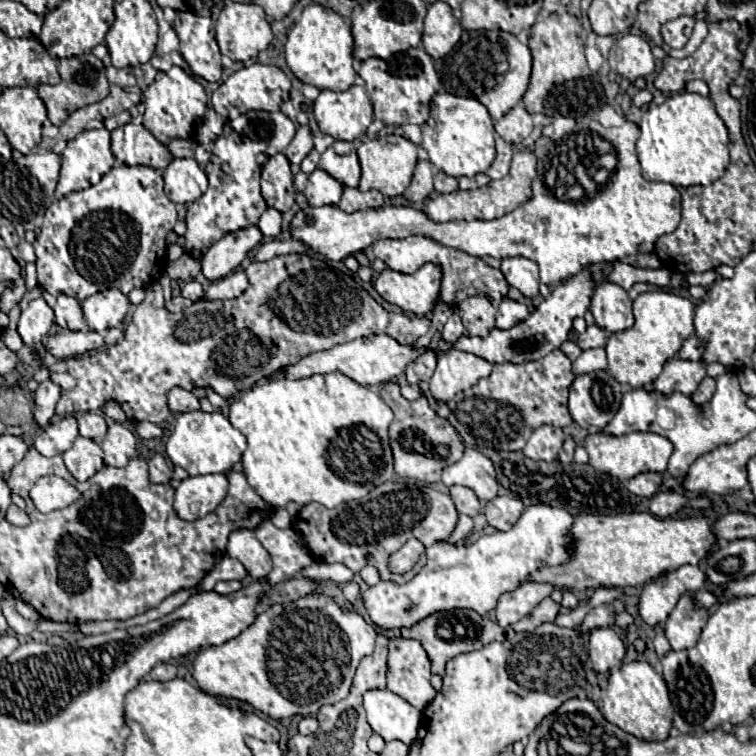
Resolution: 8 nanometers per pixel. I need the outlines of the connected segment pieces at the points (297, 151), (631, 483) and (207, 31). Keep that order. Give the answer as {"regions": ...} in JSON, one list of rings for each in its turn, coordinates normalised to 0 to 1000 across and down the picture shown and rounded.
{"regions":[[[[396,167],[390,183],[385,185],[385,190],[377,196],[377,206],[382,209],[382,214],[388,217],[398,217],[398,212],[414,198],[414,177],[409,167]]],[[[853,624],[853,627],[843,627],[835,635],[829,635],[829,646],[835,648],[835,653],[840,656],[866,656],[874,646],[874,635],[877,630],[869,624]]],[[[234,16],[229,37],[239,53],[237,69],[255,98],[271,103],[274,108],[290,108],[295,87],[282,26],[258,16]]]]}

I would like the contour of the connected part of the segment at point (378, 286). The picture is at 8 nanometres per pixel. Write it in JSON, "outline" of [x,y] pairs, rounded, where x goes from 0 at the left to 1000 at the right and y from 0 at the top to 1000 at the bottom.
{"outline":[[[562,349],[546,362],[509,354],[496,365],[493,378],[515,402],[528,405],[533,413],[562,418],[578,399],[581,373],[583,354],[578,349]]]}

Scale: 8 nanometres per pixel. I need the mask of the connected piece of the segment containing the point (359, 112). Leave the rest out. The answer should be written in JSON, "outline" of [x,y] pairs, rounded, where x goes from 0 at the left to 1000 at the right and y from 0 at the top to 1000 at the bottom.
{"outline":[[[464,114],[456,122],[425,119],[414,148],[427,177],[456,188],[478,185],[493,161],[493,140],[480,114]]]}

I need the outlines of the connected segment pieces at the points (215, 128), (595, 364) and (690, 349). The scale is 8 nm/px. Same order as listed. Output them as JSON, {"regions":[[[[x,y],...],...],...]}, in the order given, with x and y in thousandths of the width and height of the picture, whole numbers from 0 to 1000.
{"regions":[[[[280,142],[275,143],[270,153],[270,161],[278,167],[279,173],[284,179],[291,180],[295,176],[298,157],[287,151]]],[[[800,460],[771,463],[769,471],[758,479],[758,492],[761,495],[776,495],[776,492],[787,492],[787,489],[803,489]]],[[[917,442],[917,444],[911,444],[911,447],[903,452],[901,463],[896,466],[896,474],[922,479],[922,476],[927,476],[927,468],[930,468],[930,455],[927,455],[927,450]]]]}

